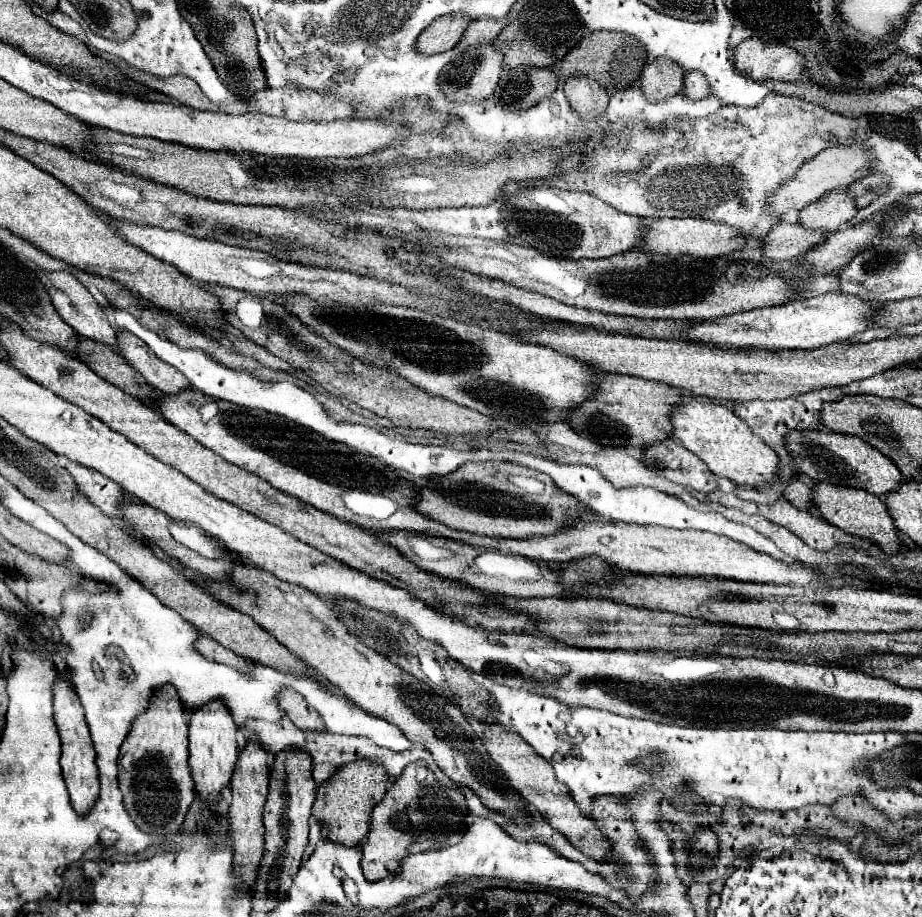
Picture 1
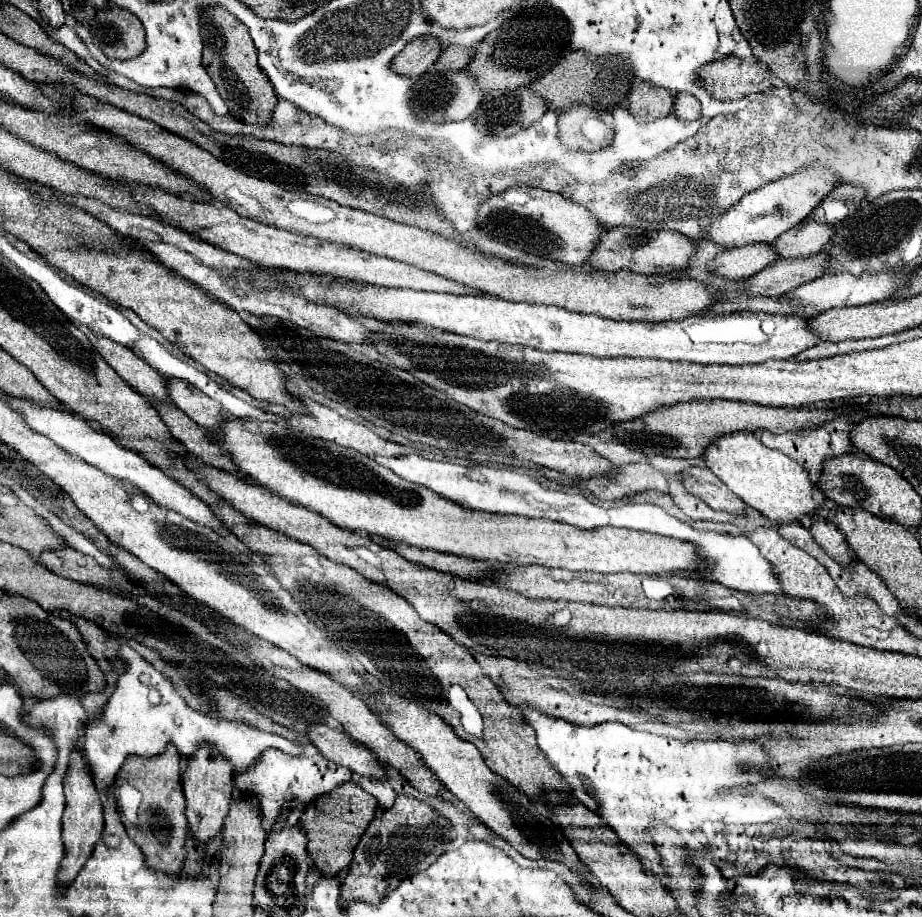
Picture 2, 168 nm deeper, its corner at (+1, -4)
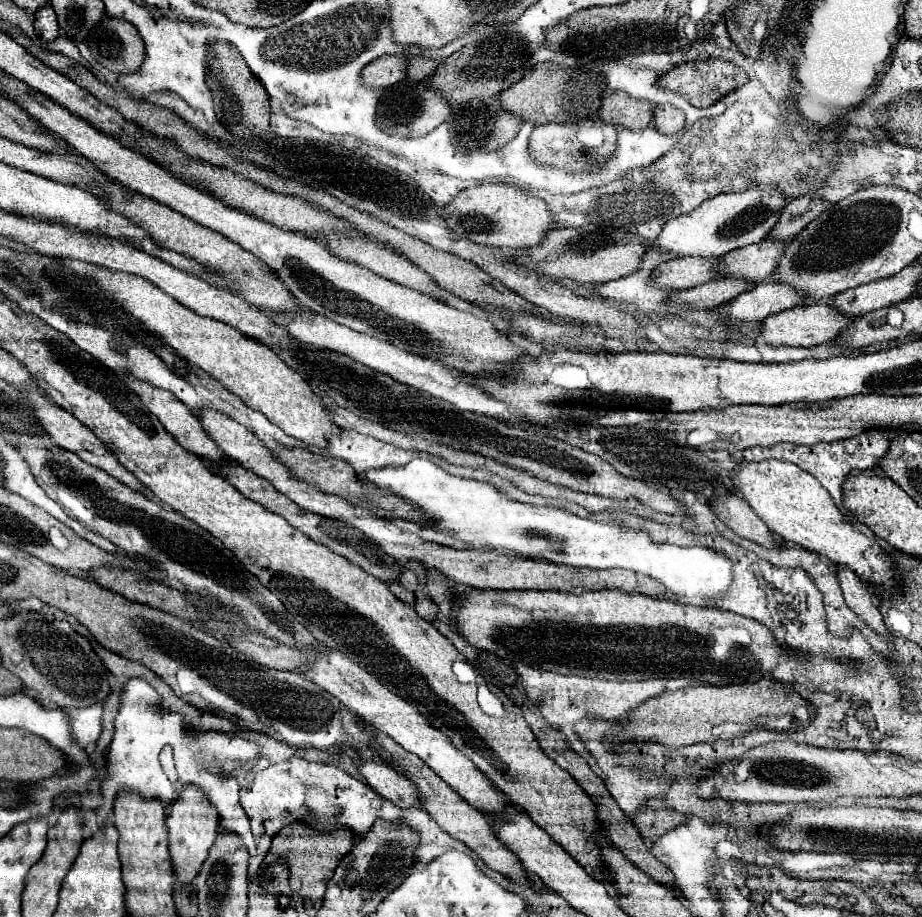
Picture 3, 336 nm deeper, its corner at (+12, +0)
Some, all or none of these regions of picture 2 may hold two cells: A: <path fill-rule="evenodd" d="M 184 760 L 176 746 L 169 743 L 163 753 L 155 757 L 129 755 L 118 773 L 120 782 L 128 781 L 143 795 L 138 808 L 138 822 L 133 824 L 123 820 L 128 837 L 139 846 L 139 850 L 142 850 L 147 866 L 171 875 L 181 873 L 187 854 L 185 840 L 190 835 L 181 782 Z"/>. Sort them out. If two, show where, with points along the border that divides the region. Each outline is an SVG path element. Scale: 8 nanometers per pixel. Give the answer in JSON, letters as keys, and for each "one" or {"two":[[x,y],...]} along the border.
{"A":"one"}

